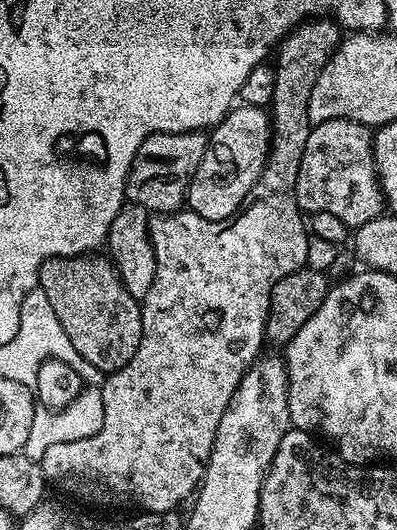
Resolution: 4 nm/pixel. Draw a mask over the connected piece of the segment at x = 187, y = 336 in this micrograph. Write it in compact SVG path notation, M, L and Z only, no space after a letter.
M310 18L304 24L298 24L276 49L275 86L277 89L271 105L273 141L269 147L269 157L265 163L263 174L255 182L255 186L251 186L247 198L241 203L241 207L234 215L230 216L228 220L211 221L194 212L178 210L168 214L157 214L150 219L149 243L153 246L153 260L157 265L155 266L155 282L151 282L151 290L147 290L145 299L140 301L142 338L139 342L138 352L117 372L110 372L104 377L104 383L100 386L104 411L102 429L94 437L83 438L82 441L62 442L59 445L50 446L43 454L39 461L41 472L50 485L58 484L63 491L70 492L71 495L78 496L79 499L86 500L89 504L102 504L105 507L102 509L105 510L113 507L121 508L117 510L137 509L143 512L171 512L180 509L182 507L180 504L185 499L186 503L196 493L201 480L205 477L205 463L209 461L209 455L215 442L215 434L219 430L219 422L223 418L235 390L240 386L243 374L253 365L253 361L258 359L259 353L262 351L262 349L260 350L261 344L266 343L265 323L269 313L271 290L275 286L275 282L287 278L287 274L307 265L307 242L311 233L307 227L306 217L303 215L301 207L297 205L297 199L293 197L293 187L299 174L299 162L303 162L303 144L307 142L311 127L307 114L311 86L315 86L315 78L319 78L323 66L332 58L333 51L336 50L342 39L343 29L336 20Z

